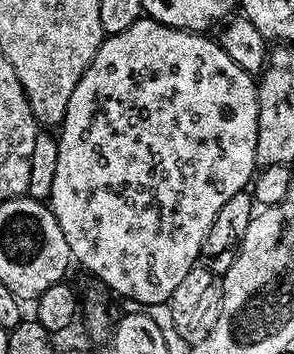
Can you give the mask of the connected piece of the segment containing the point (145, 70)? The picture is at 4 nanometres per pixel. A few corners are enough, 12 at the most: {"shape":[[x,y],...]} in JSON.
{"shape":[[108,34],[58,131],[69,252],[143,308],[257,174],[214,37]]}

